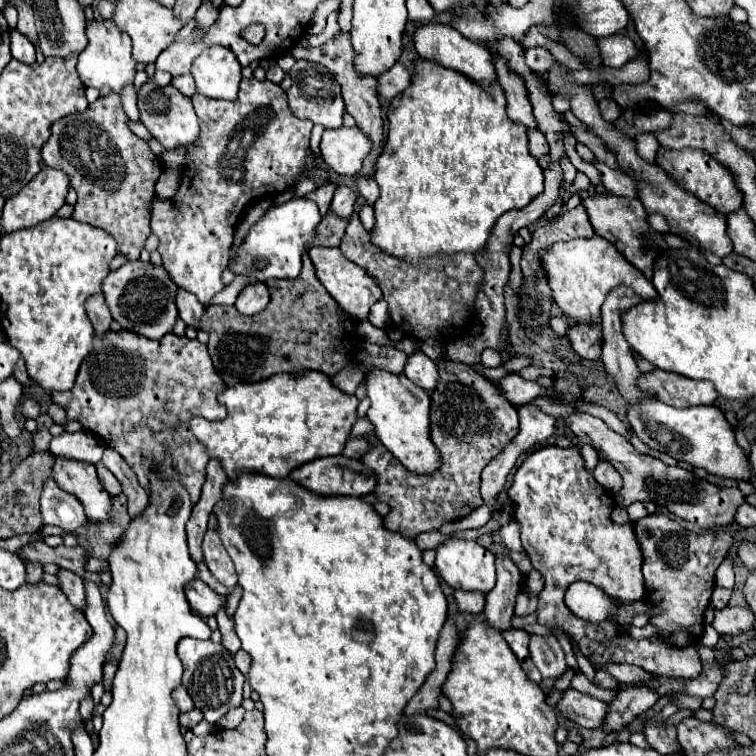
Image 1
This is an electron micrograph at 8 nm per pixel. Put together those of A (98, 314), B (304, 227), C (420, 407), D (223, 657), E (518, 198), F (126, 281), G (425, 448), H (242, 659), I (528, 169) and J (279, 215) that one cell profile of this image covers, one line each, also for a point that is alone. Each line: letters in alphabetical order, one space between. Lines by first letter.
A
B J
C G
D
E I
F
H

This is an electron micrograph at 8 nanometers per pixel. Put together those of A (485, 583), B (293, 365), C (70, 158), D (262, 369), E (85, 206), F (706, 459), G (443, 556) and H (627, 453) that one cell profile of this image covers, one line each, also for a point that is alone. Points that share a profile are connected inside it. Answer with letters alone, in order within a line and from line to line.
A G
B D
C E
F
H

